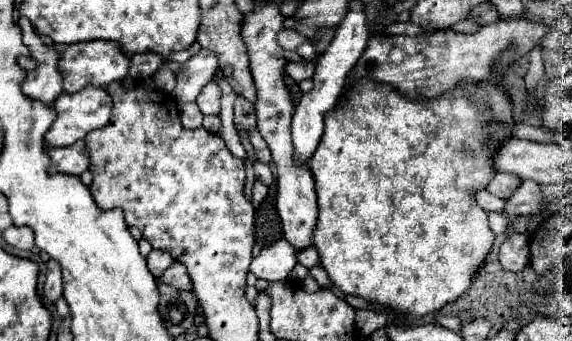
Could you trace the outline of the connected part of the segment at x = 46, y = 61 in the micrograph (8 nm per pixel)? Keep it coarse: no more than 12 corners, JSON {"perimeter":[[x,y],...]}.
{"perimeter":[[19,18],[37,66],[23,92],[51,106],[63,92],[61,54]]}

